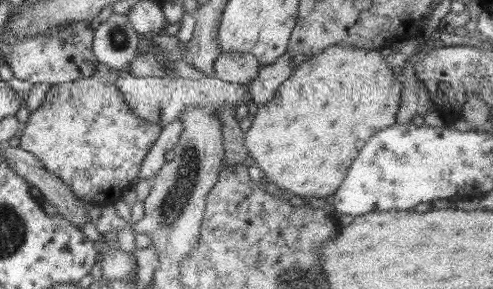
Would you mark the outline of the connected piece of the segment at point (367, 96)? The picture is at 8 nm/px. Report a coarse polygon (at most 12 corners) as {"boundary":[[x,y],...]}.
{"boundary":[[332,45],[257,108],[264,181],[326,198],[403,84],[379,50]]}

